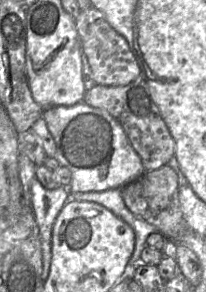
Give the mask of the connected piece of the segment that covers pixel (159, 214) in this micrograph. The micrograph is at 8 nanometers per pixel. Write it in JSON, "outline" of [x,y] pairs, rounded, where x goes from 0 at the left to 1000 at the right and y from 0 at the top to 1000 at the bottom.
{"outline":[[[816,562],[704,586],[684,606],[592,640],[587,661],[607,702],[655,740],[752,774],[767,795],[854,836],[883,829],[903,750],[869,685],[864,603]]]}

